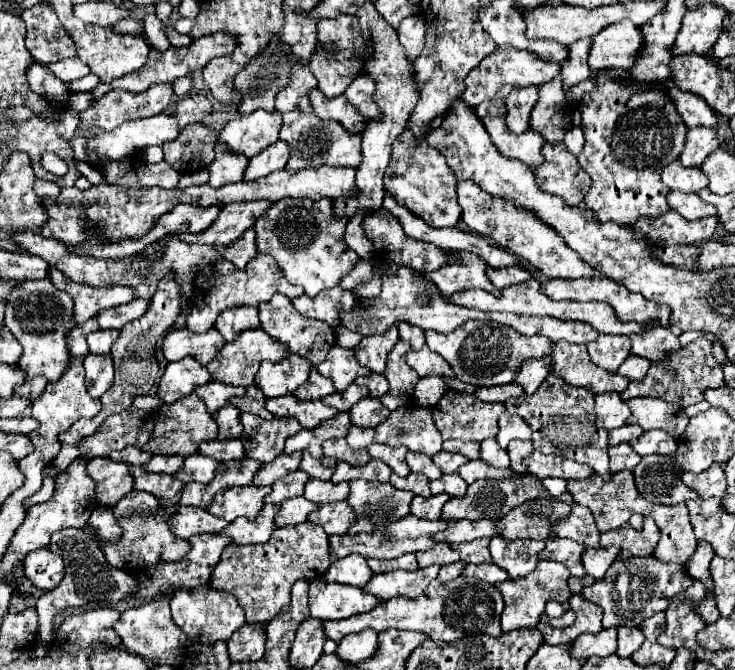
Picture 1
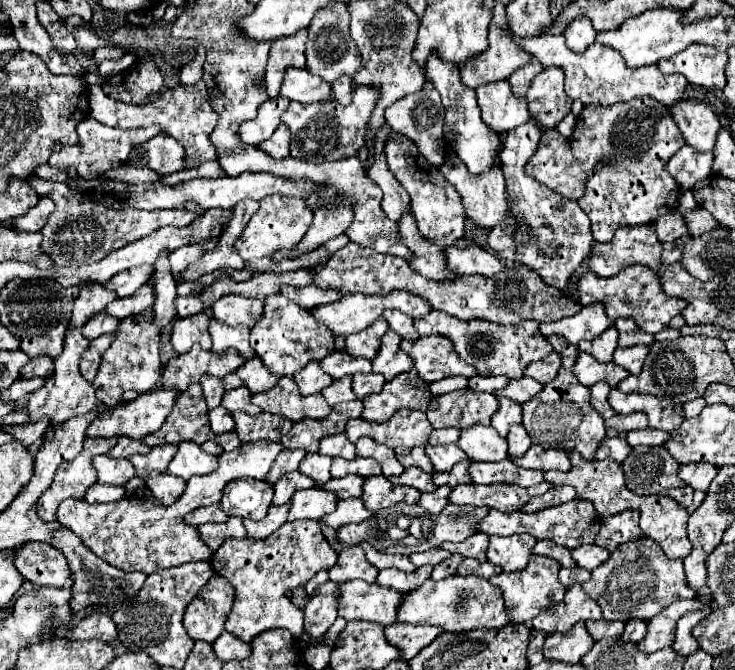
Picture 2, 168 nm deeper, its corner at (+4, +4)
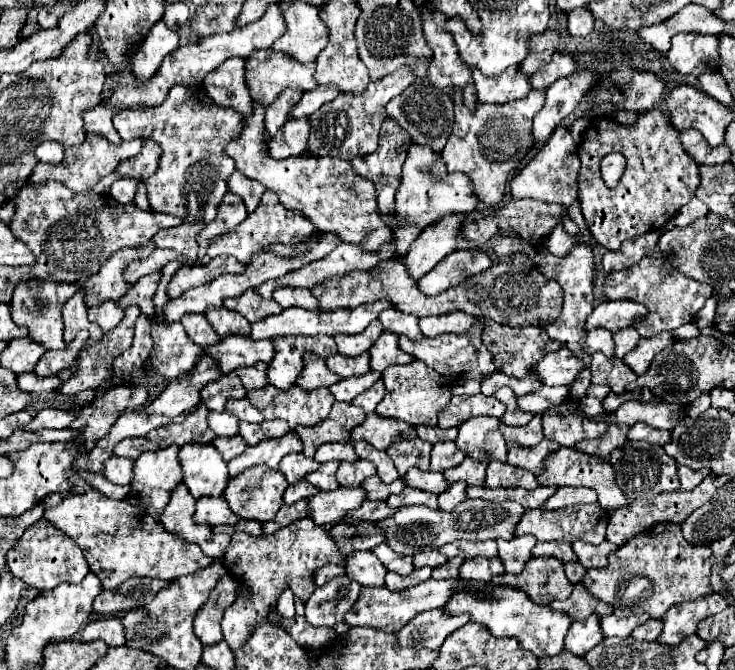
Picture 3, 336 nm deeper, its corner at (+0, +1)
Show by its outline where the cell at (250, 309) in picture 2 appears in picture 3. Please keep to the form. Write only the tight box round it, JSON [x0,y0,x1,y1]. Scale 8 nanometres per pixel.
[224,289,282,321]

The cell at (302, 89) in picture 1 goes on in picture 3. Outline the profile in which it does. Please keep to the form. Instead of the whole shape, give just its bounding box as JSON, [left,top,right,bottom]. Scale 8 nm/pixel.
[272,1,330,63]

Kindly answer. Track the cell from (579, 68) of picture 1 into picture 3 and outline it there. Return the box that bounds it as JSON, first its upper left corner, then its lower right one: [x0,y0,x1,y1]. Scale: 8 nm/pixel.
[568,7,594,37]

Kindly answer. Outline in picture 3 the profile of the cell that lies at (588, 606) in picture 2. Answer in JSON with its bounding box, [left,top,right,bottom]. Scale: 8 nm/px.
[550,583,614,621]

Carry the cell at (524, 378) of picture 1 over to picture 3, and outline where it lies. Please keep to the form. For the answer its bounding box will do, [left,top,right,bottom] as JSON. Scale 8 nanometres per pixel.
[536,347,584,385]

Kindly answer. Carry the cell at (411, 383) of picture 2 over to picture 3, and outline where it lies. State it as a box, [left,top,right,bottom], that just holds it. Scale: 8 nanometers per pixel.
[376,359,454,425]

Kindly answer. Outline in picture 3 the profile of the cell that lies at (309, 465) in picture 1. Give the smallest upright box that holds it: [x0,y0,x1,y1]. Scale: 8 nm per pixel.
[306,461,340,491]

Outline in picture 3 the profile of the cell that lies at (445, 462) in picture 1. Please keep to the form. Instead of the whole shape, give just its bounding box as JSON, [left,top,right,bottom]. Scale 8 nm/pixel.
[430,441,466,471]

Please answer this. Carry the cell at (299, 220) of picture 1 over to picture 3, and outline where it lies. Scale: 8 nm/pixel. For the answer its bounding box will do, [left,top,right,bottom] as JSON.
[208,191,306,265]

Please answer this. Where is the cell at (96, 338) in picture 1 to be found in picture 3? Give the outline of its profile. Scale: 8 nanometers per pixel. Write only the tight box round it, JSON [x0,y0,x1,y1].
[88,301,124,331]

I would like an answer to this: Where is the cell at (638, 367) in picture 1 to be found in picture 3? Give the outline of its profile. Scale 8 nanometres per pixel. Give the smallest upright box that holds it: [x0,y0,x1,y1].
[622,333,674,375]

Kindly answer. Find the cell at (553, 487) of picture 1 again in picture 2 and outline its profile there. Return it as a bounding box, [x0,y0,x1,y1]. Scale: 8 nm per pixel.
[470,458,544,488]

